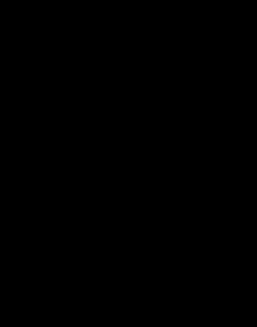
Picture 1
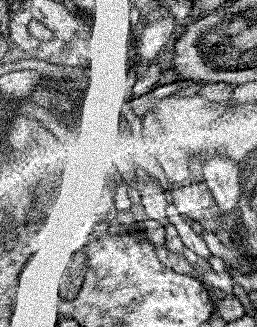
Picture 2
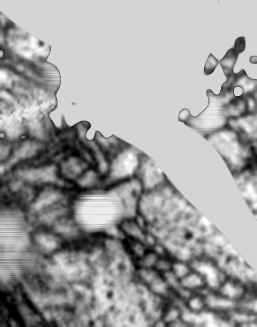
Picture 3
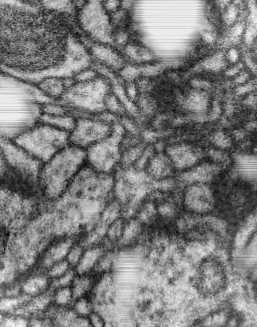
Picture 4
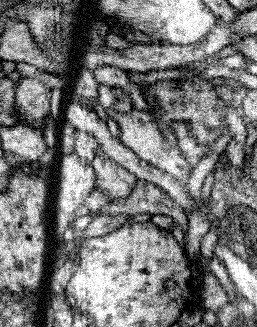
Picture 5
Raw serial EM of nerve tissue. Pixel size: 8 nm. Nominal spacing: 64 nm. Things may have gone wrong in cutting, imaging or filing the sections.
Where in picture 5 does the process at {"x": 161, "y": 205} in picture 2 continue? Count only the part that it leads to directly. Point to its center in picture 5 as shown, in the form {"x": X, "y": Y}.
{"x": 115, "y": 181}

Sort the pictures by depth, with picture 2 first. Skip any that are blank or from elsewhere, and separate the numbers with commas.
2, 4, 3, 5

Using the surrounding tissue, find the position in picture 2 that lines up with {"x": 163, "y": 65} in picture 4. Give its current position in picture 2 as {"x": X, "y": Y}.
{"x": 67, "y": 71}

